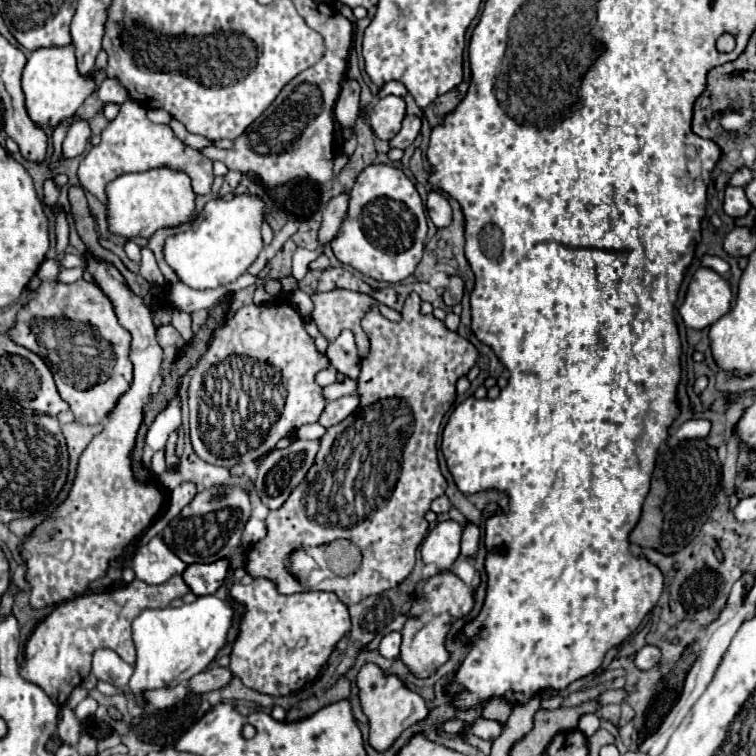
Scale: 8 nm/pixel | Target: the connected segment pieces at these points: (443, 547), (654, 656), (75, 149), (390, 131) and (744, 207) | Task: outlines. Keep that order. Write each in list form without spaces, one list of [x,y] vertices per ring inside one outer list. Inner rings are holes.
[[[440,521],[422,543],[422,561],[436,565],[436,569],[446,571],[454,565],[460,555],[462,525],[458,521]]]
[[[647,644],[635,655],[634,663],[641,671],[647,671],[658,664],[660,657],[660,649]]]
[[[86,119],[76,121],[68,129],[68,135],[66,135],[64,143],[62,143],[62,155],[64,155],[64,159],[74,159],[74,157],[82,155],[84,149],[88,147],[88,139],[90,139],[88,121]]]
[[[394,95],[382,97],[370,111],[370,125],[374,135],[378,139],[390,141],[398,133],[404,115],[406,115],[406,103],[402,97]]]
[[[726,187],[726,199],[724,199],[724,211],[730,217],[744,217],[750,209],[750,203],[746,199],[746,193],[742,187]]]

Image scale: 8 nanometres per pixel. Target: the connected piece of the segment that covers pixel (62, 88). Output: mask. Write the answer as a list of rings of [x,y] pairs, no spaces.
[[[74,45],[66,47],[40,47],[34,51],[24,67],[22,75],[22,89],[26,95],[26,109],[34,123],[40,127],[56,125],[58,121],[74,115],[84,99],[96,89],[94,75],[82,75],[76,65]]]

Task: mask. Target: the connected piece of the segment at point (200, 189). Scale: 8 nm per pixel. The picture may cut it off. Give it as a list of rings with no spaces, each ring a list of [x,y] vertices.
[[[126,101],[120,107],[120,113],[108,127],[102,131],[102,141],[94,145],[88,153],[82,155],[78,165],[80,185],[92,193],[102,205],[106,205],[106,183],[134,171],[148,171],[154,167],[174,167],[190,175],[192,189],[198,195],[210,193],[214,173],[212,161],[202,155],[202,151],[184,145],[170,129],[170,125],[156,125],[146,117],[146,109],[134,101]]]

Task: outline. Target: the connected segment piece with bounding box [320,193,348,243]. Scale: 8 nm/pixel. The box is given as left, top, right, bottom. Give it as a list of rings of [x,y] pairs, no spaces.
[[[342,193],[340,197],[330,199],[330,203],[324,209],[324,219],[322,219],[322,229],[320,229],[320,241],[330,243],[330,239],[336,235],[344,215],[348,209],[348,193]]]

